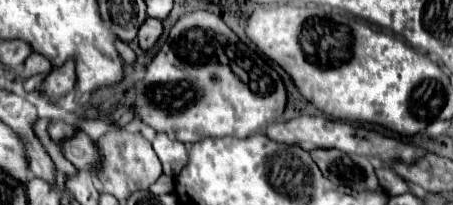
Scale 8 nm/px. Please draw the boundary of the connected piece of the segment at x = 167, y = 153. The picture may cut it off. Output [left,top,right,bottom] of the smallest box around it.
[153,133,189,177]

